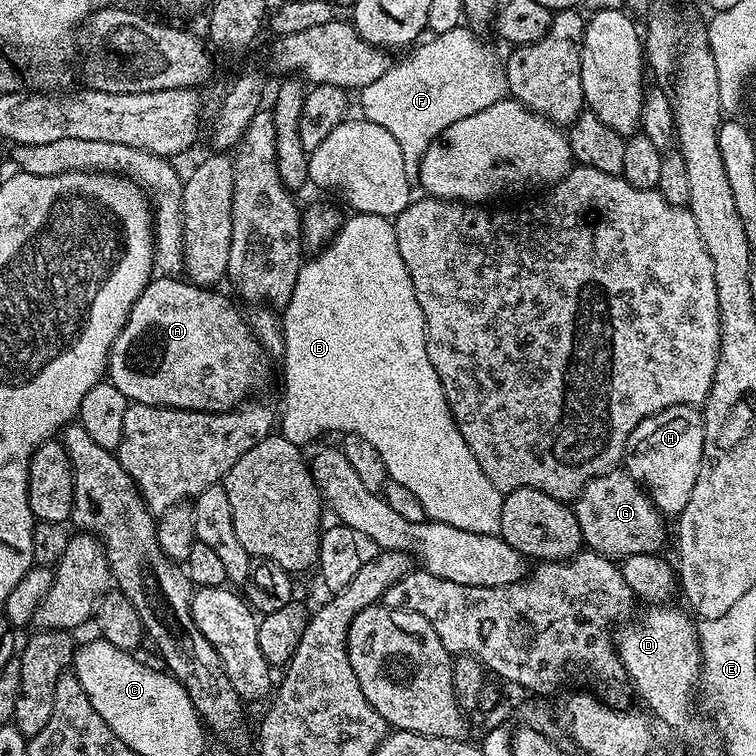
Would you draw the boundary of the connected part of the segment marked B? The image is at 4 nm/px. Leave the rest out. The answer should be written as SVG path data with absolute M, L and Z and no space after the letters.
M352 214L341 223L338 234L325 248L315 253L313 260L305 259L300 266L298 282L294 282L294 294L290 294L290 302L282 309L282 331L284 333L284 416L279 417L278 432L290 442L304 446L307 440L315 438L319 432L340 432L347 434L356 432L378 454L382 454L382 462L386 462L388 479L406 486L418 502L422 502L422 510L429 521L446 523L458 530L472 531L474 534L497 535L502 522L502 502L504 496L496 489L494 482L482 474L482 466L478 466L478 458L470 454L470 446L466 446L466 438L458 430L448 405L446 394L442 390L442 382L434 370L426 350L426 322L422 314L422 306L418 306L418 298L414 298L414 282L410 282L410 274L402 262L402 254L398 254L398 238L395 223L387 216L365 216Z

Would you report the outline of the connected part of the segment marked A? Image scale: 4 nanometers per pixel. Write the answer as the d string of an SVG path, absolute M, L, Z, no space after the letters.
M163 274L149 280L148 285L142 290L142 294L138 294L118 338L114 338L112 349L108 355L107 379L114 386L118 386L118 390L122 390L122 394L126 394L128 401L133 404L159 404L161 408L181 408L191 412L228 412L231 408L236 408L249 399L251 392L248 391L255 386L256 372L263 370L266 356L261 349L260 341L252 333L245 313L243 311L240 313L222 293L216 291L220 290L213 290L211 287L191 283L184 278Z

